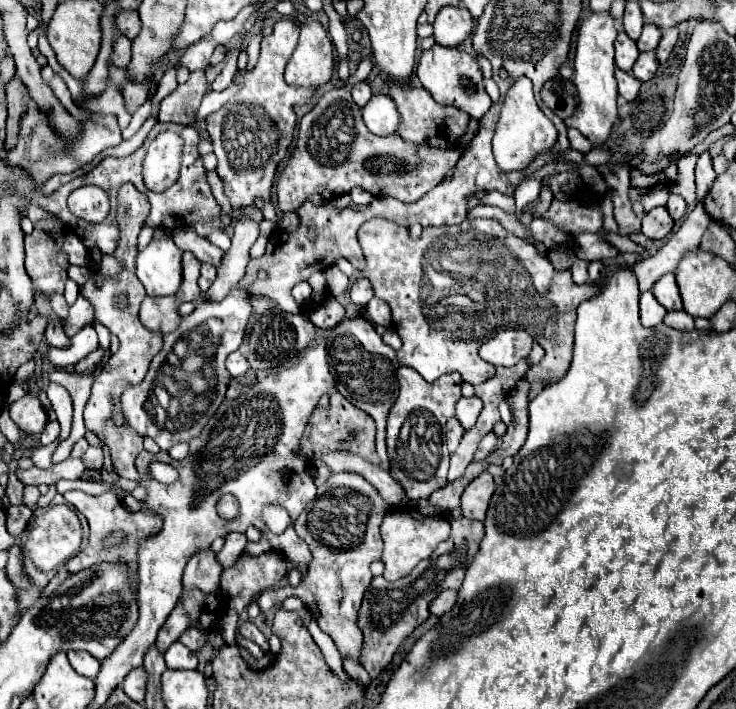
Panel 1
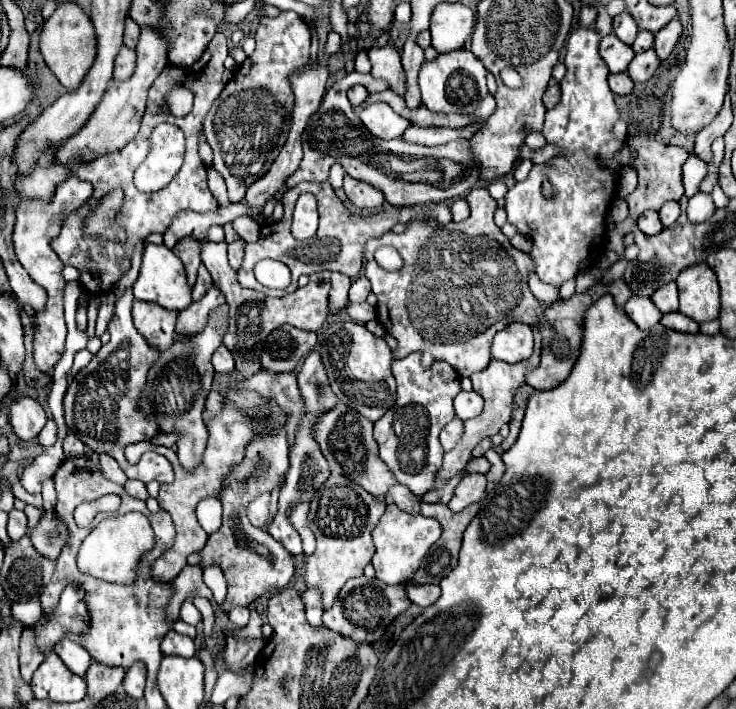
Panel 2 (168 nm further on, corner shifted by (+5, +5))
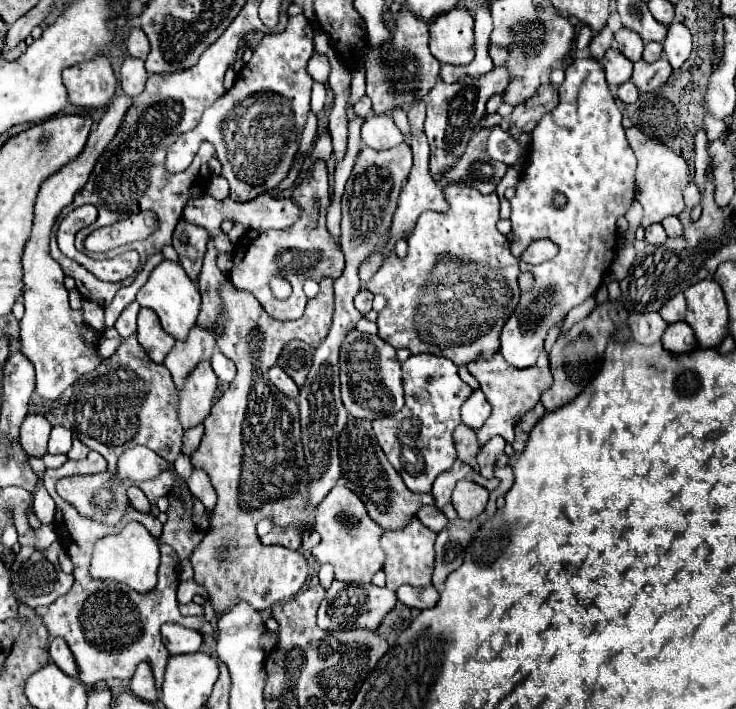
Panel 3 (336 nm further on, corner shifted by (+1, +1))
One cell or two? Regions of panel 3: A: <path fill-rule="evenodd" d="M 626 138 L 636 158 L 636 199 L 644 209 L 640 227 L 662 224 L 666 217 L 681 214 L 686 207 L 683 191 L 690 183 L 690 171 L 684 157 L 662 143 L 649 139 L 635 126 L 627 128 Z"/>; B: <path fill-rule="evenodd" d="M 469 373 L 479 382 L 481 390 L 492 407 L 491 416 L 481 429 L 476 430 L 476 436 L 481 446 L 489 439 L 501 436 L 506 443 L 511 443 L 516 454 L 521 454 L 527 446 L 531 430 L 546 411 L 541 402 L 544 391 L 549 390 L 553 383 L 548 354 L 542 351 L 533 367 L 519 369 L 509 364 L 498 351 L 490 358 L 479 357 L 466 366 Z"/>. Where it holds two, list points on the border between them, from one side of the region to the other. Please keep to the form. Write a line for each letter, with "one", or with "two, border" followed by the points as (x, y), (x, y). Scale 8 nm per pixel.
A: one
B: two, border (539, 403), (515, 423), (512, 443)

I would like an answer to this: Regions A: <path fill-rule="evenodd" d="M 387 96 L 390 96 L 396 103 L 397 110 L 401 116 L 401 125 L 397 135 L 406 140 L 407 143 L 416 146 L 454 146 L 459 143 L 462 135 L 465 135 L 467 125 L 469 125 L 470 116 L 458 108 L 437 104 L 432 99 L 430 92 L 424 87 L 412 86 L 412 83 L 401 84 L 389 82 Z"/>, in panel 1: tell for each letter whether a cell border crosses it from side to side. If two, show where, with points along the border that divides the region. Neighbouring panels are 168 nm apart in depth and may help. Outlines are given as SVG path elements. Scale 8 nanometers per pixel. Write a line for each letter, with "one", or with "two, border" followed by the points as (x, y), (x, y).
A: one

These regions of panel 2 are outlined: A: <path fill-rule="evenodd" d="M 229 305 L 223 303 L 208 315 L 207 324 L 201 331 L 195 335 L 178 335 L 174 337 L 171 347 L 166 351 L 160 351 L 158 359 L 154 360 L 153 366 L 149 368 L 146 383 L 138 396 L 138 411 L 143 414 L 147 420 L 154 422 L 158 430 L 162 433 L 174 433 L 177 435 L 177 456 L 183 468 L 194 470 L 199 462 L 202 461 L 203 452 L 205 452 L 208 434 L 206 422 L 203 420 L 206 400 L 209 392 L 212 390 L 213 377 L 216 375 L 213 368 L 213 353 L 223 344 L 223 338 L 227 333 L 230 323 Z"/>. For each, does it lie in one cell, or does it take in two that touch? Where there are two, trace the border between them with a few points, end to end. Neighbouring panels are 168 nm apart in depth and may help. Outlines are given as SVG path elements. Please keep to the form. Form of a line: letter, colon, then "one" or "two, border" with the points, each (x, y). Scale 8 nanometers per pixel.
A: one

